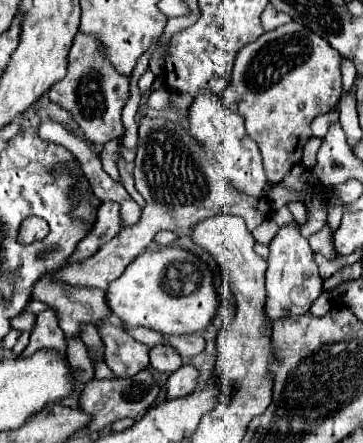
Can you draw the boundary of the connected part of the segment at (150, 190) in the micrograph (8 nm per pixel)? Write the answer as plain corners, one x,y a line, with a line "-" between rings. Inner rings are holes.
144,117
140,121
138,135
140,139
134,161
134,179
138,193
146,199
140,221
136,225
120,229
120,233
110,243
102,245
96,255
92,255
84,263
68,265
60,273
56,273
54,279
62,279
70,285
100,287
106,291
110,281
118,279
124,273
126,265
130,265
134,257
144,253
154,235
162,229
186,233
200,221
218,213
240,215
246,221
248,231
254,231
262,221
266,221
266,199
258,201
254,197
246,197
246,193
238,193
238,189
234,189
230,181
216,171
216,165
206,157
206,151
182,125

